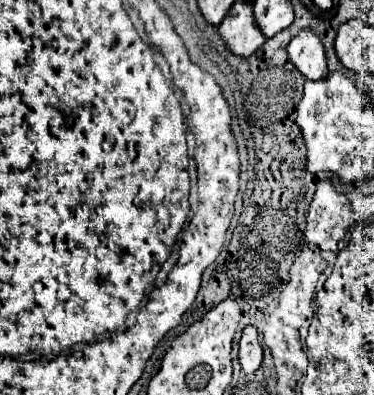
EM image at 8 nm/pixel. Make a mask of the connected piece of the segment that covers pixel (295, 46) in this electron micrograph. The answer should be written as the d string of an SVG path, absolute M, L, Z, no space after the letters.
M302 30L286 46L290 62L302 72L306 80L322 80L328 74L326 56L320 38L312 30Z

